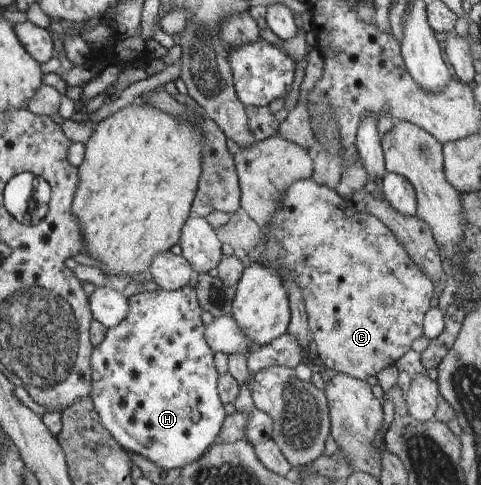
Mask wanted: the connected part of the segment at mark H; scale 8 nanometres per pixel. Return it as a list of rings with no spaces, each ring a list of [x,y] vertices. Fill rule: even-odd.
[[[190,284],[182,289],[165,290],[162,288],[151,292],[141,292],[129,297],[128,315],[119,321],[118,325],[107,328],[105,338],[100,344],[94,346],[91,353],[91,393],[95,409],[99,414],[99,420],[111,433],[111,436],[130,454],[138,454],[166,469],[181,469],[185,465],[200,459],[212,445],[221,430],[225,420],[225,407],[217,392],[217,379],[219,378],[214,368],[214,354],[207,344],[204,332],[205,325],[202,322],[202,306],[199,304],[197,293]]]

